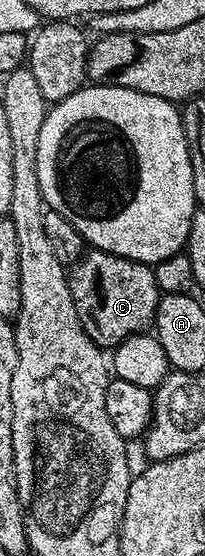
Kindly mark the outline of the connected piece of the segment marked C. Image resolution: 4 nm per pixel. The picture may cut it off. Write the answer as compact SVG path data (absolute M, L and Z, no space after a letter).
M88 250L71 269L70 283L77 309L87 317L90 324L92 319L91 327L94 332L96 327L95 335L105 349L115 348L128 336L147 333L155 325L162 293L156 285L155 271L149 265L109 252Z

